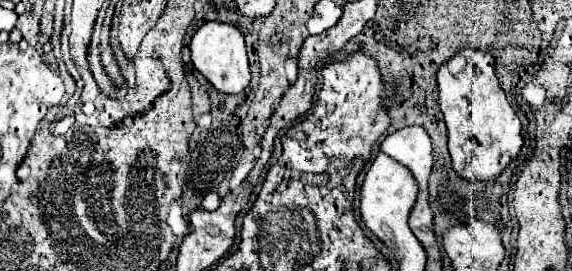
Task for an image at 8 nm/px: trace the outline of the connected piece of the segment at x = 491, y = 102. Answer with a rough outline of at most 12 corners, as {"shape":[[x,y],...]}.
{"shape":[[495,58],[437,72],[453,168],[499,176],[523,146]]}

